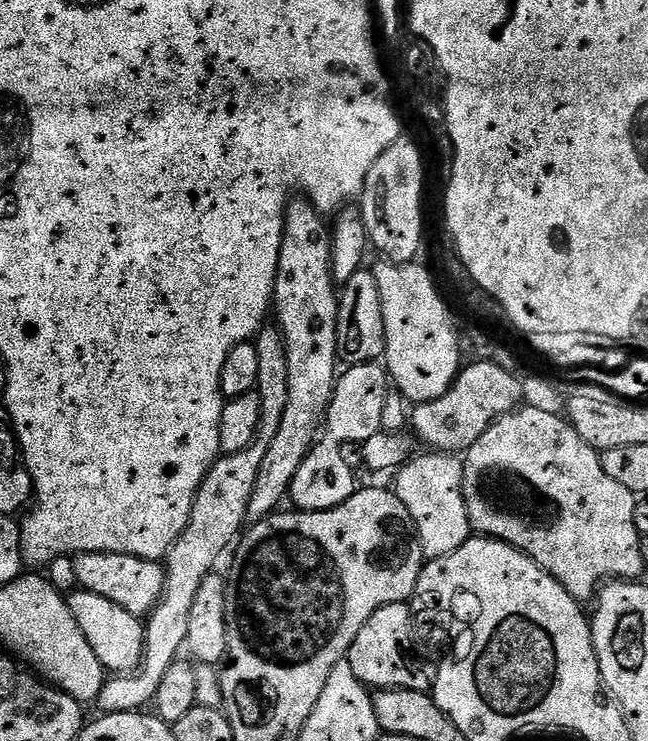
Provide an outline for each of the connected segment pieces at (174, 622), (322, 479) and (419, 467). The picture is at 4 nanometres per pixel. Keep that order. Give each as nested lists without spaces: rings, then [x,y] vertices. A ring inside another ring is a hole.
[[[279,327],[261,328],[254,337],[254,343],[258,350],[255,393],[260,397],[260,421],[256,427],[256,437],[250,446],[246,446],[246,450],[221,455],[206,474],[194,498],[190,522],[186,522],[186,530],[182,530],[166,557],[164,593],[144,626],[144,661],[131,674],[116,674],[105,679],[94,702],[95,707],[101,708],[101,713],[113,716],[119,712],[139,712],[155,701],[166,670],[170,670],[188,643],[190,610],[194,607],[194,598],[198,595],[202,582],[213,575],[215,568],[212,567],[223,558],[228,547],[229,551],[237,543],[245,527],[250,494],[254,494],[254,482],[258,482],[258,466],[262,466],[262,458],[266,458],[266,450],[270,450],[270,442],[274,442],[278,426],[282,426],[282,414],[286,414],[286,398],[290,398],[290,365],[286,362],[286,346]]]
[[[383,363],[353,364],[339,373],[336,389],[322,425],[322,435],[306,454],[298,474],[294,474],[290,504],[301,512],[330,510],[358,491],[356,476],[344,457],[344,444],[363,445],[382,430],[382,409],[390,391],[388,369]]]
[[[435,450],[427,454],[429,456],[413,455],[394,476],[395,494],[402,502],[402,506],[410,510],[410,518],[416,527],[416,536],[420,539],[420,549],[425,561],[446,558],[446,554],[454,554],[458,546],[471,540],[474,535],[464,497],[463,459],[456,454]]]

